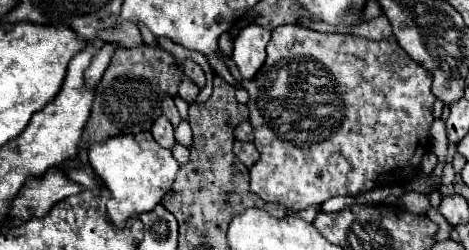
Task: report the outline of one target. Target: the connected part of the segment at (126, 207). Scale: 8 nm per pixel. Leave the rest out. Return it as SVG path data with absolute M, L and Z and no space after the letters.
M150 133L106 139L106 143L98 143L98 147L90 147L88 161L110 189L112 197L108 201L108 217L118 229L122 229L130 217L150 213L170 191L174 177L180 169L172 153L158 147L158 143L154 143L154 137Z

